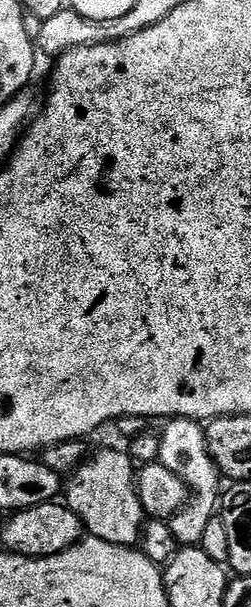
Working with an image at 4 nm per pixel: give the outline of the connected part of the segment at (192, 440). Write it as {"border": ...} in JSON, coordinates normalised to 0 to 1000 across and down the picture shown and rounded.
{"border":[[[685,690],[653,703],[637,715],[633,759],[737,791],[757,809],[741,834],[669,863],[709,900],[789,900],[809,893],[821,867],[857,852],[888,806],[888,784],[829,743],[817,707],[781,692]]]}

